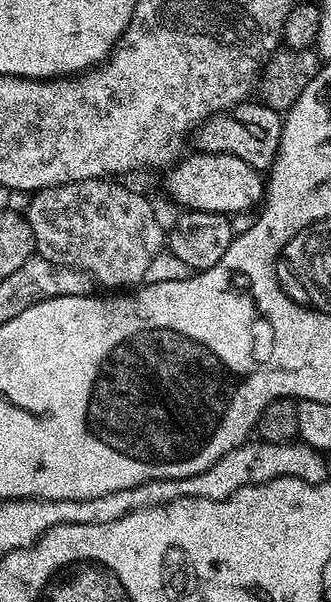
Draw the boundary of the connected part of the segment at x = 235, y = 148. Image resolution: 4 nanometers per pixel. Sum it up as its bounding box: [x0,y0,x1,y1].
[199,101,284,173]

